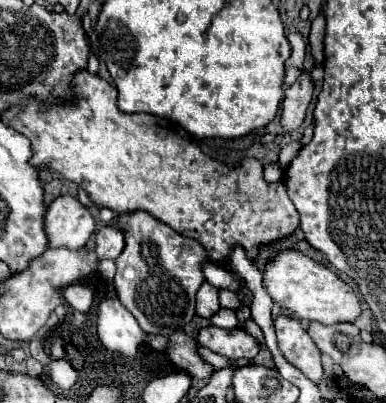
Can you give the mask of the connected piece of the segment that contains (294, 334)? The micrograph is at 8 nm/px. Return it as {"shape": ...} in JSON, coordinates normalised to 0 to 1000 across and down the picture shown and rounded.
{"shape":[[[725,784],[710,794],[715,834],[720,834],[720,868],[731,883],[782,918],[813,953],[829,953],[839,918],[829,903],[829,868],[808,849],[803,829],[782,814],[767,789]]]}

